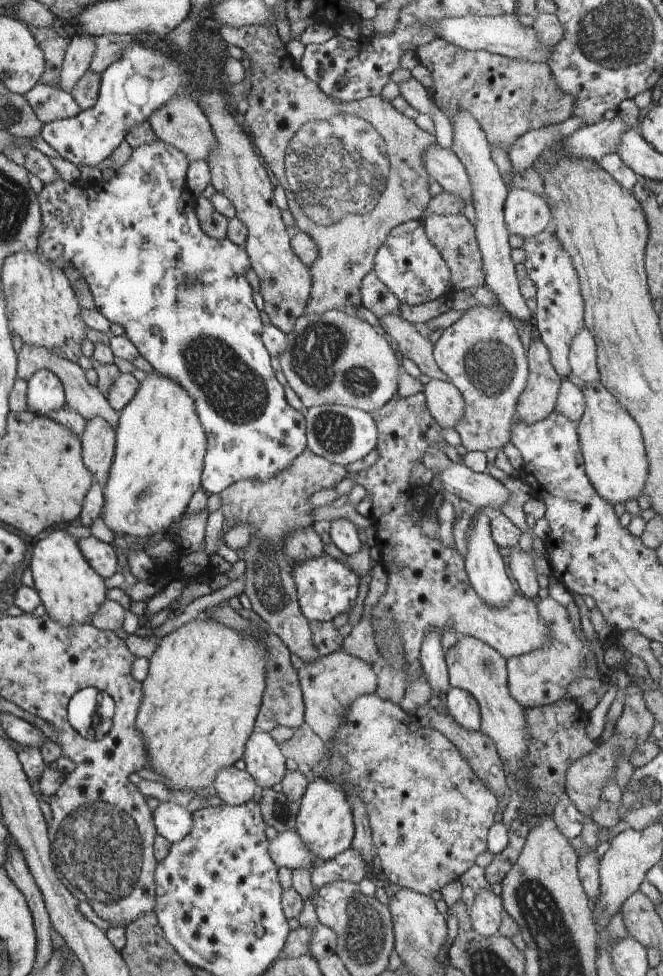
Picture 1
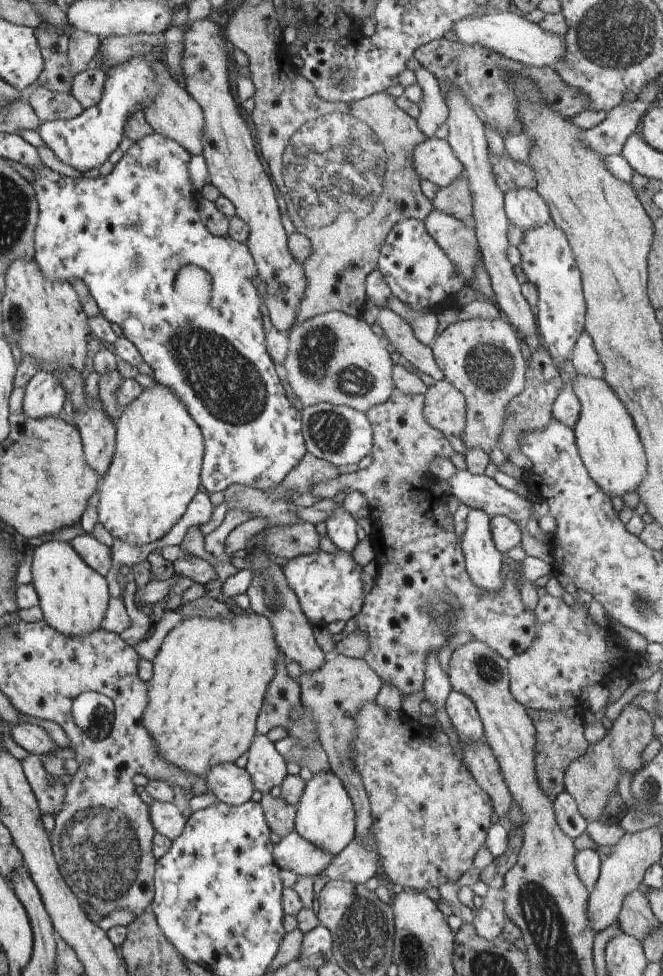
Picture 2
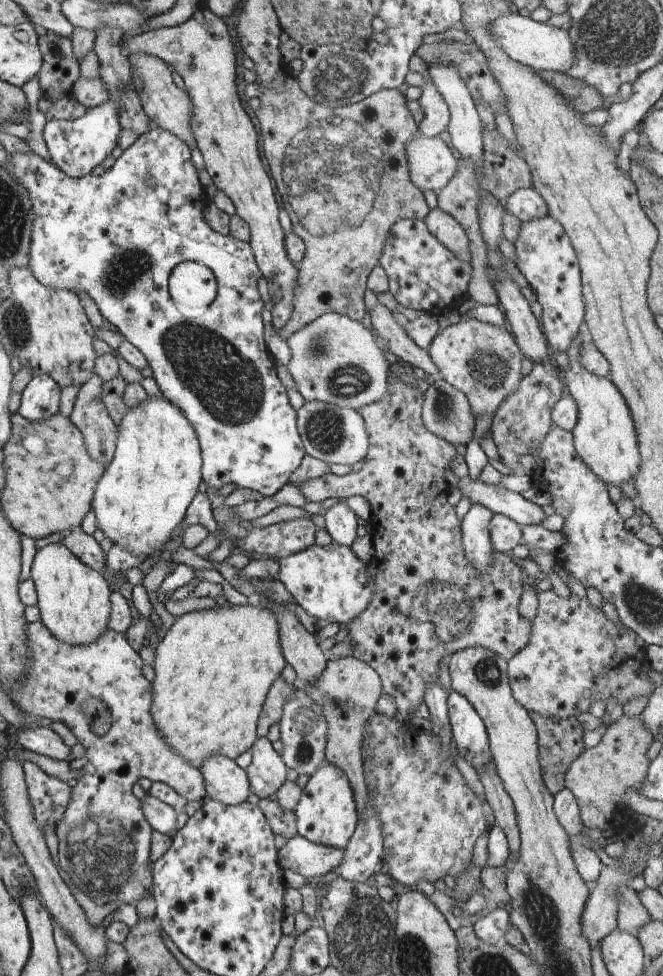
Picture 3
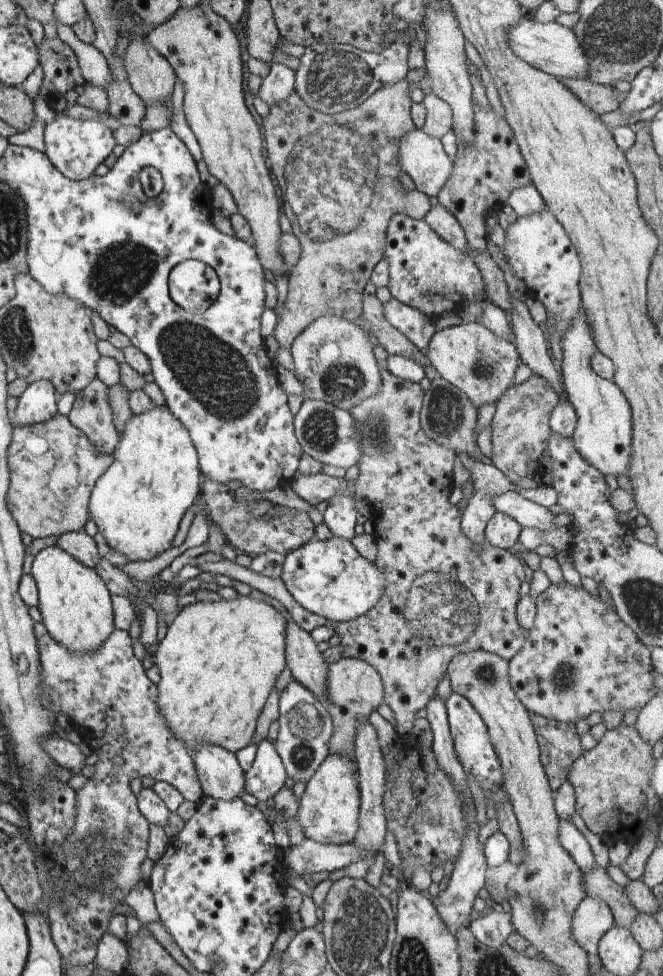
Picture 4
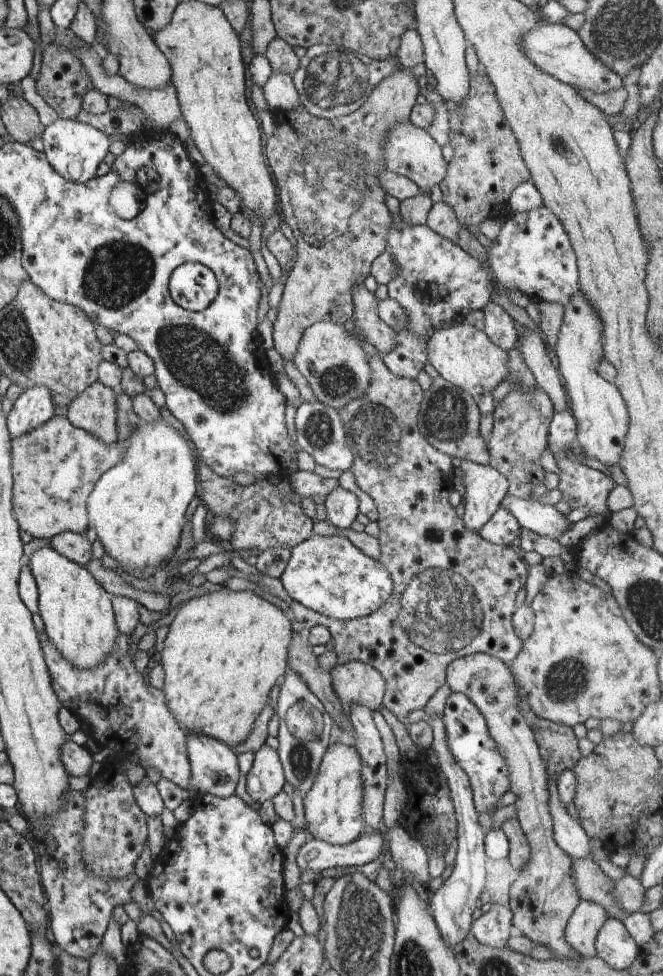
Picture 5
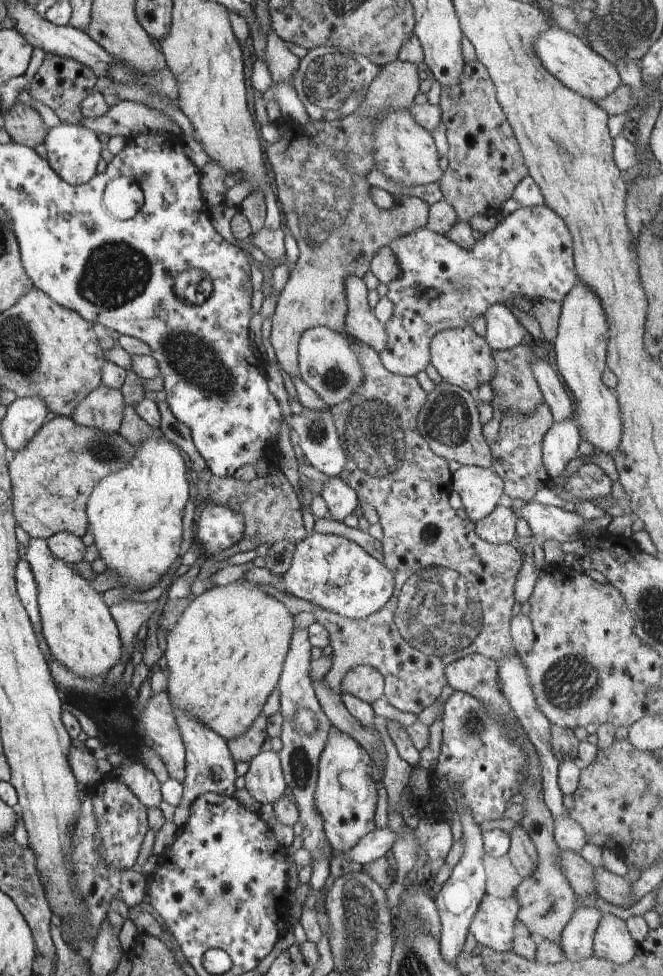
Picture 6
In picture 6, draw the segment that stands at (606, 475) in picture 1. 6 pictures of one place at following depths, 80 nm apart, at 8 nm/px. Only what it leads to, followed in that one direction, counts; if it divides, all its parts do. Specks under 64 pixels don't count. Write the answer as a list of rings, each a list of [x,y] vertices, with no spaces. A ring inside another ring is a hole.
[[[578,280],[562,301],[557,335],[553,340],[556,353],[556,366],[558,366],[559,374],[564,378],[564,384],[566,384],[569,392],[572,394],[572,399],[575,404],[575,421],[578,427],[579,425],[581,426],[581,438],[590,442],[595,450],[602,450],[612,455],[620,444],[623,424],[617,395],[601,379],[607,367],[608,339],[609,326],[600,297],[587,284]]]

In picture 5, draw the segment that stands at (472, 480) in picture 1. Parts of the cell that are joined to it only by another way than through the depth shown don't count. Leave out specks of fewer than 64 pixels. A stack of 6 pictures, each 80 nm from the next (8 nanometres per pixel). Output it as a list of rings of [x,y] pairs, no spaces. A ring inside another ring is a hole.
[[[508,494],[506,508],[518,519],[519,525],[536,534],[560,540],[572,528],[573,522],[558,511],[554,505],[543,503],[537,498],[519,498]]]

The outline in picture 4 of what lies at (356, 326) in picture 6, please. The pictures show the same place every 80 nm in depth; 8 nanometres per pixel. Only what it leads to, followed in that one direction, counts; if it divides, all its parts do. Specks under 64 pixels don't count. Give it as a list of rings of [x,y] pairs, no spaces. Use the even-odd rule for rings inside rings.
[[[363,292],[362,312],[359,323],[369,331],[375,343],[384,347],[389,355],[404,355],[416,359],[422,366],[430,365],[426,355],[417,350],[417,347],[404,336],[400,330],[386,320],[383,313],[383,304],[375,295]]]

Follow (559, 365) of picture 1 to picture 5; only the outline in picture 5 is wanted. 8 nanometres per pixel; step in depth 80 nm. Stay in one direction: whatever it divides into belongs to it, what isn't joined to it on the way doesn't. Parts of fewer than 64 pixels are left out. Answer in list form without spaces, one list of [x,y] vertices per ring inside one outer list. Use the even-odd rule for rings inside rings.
[[[385,193],[384,203],[390,215],[390,232],[386,251],[390,253],[397,268],[397,275],[387,284],[388,294],[403,308],[407,317],[405,330],[395,338],[397,345],[382,360],[388,370],[399,377],[416,379],[418,373],[428,363],[427,342],[433,332],[445,329],[452,322],[463,322],[472,310],[482,310],[492,302],[494,293],[500,290],[522,290],[527,297],[536,301],[558,303],[565,308],[571,298],[580,292],[577,256],[572,248],[569,233],[560,219],[548,207],[542,206],[528,212],[517,212],[501,226],[500,233],[490,246],[486,247],[486,262],[471,257],[455,242],[440,236],[428,225],[408,225],[400,216],[400,201]]]

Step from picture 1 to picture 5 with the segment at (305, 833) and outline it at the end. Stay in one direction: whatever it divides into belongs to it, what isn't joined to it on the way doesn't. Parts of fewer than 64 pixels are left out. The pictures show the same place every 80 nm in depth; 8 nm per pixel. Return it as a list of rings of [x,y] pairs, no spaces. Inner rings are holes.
[[[334,742],[328,745],[319,764],[313,787],[303,798],[309,838],[344,846],[364,834],[362,759],[355,746]]]

